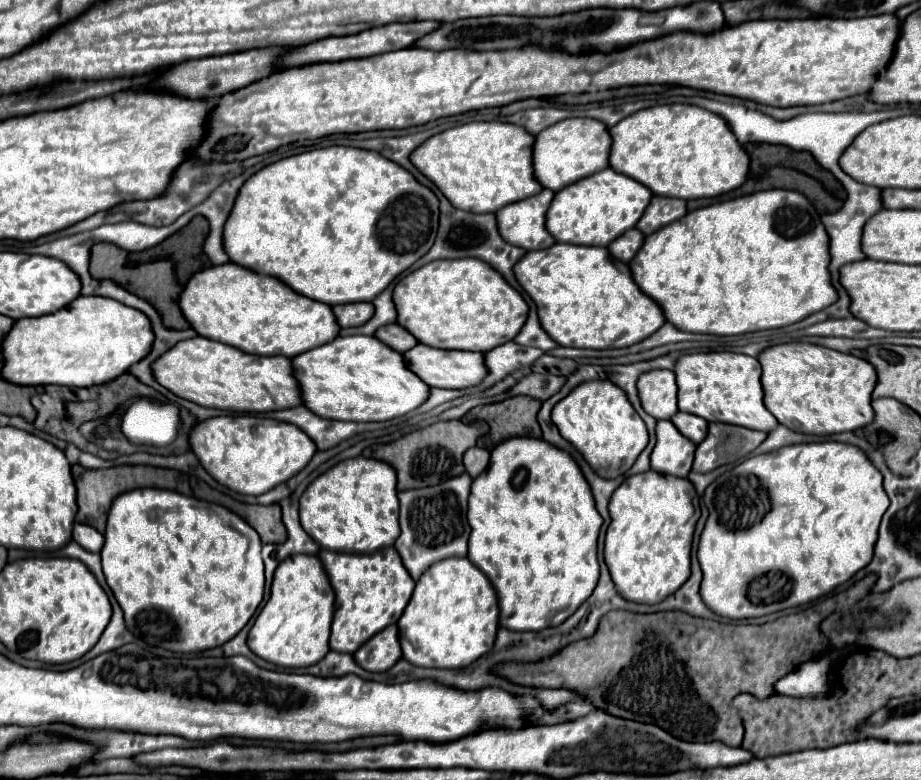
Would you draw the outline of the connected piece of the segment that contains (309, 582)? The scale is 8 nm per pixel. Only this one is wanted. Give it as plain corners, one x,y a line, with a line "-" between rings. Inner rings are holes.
295,554
285,558
271,584
271,598
259,612
251,632
249,648
277,666
301,668
319,662
329,652
329,626
335,612
335,594
319,556

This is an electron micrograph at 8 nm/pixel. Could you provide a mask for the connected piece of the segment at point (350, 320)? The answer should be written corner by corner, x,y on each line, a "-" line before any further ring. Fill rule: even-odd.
355,302
355,304
341,304
341,306
333,306
331,308
337,324
341,328
349,328
349,326
361,326
365,324
371,316
373,316
373,306
369,302

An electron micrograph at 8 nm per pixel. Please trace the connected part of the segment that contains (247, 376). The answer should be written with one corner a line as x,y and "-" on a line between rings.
195,336
177,342
151,364
155,380
179,398
233,412
273,412
301,404
299,386
285,356
253,356
233,346

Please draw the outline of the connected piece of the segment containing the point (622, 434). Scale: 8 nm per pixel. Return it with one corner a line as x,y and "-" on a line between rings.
591,380
573,388
561,402
555,404
551,418
561,436
567,438
603,478
625,474
649,440
645,422
637,416
625,392
607,380

